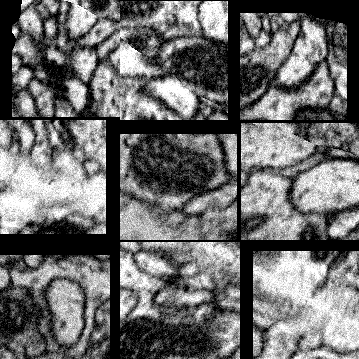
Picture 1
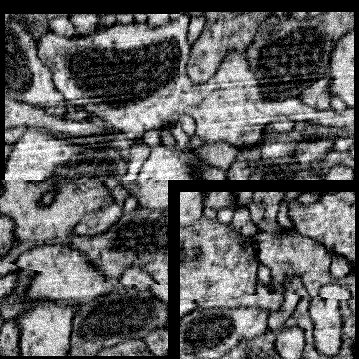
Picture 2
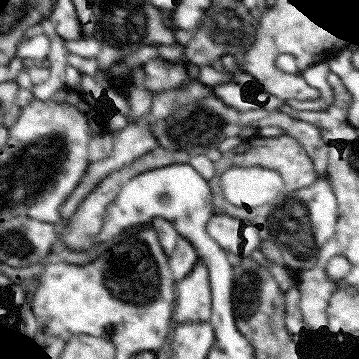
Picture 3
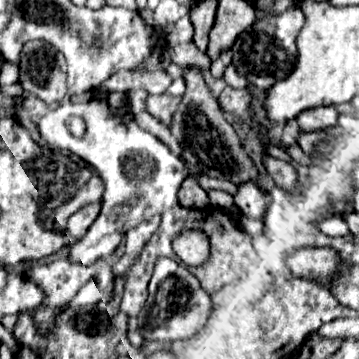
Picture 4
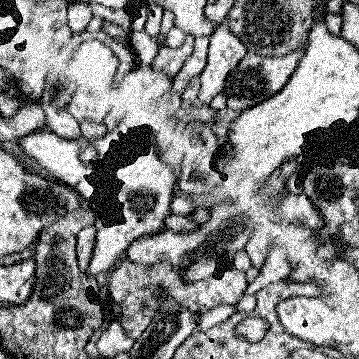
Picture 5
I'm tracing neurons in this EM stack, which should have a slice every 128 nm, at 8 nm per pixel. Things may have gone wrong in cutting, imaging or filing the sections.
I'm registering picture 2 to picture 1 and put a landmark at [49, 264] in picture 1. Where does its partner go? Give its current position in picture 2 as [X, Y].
[265, 116]

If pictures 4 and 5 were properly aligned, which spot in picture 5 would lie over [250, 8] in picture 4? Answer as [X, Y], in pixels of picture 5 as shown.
[253, 35]

